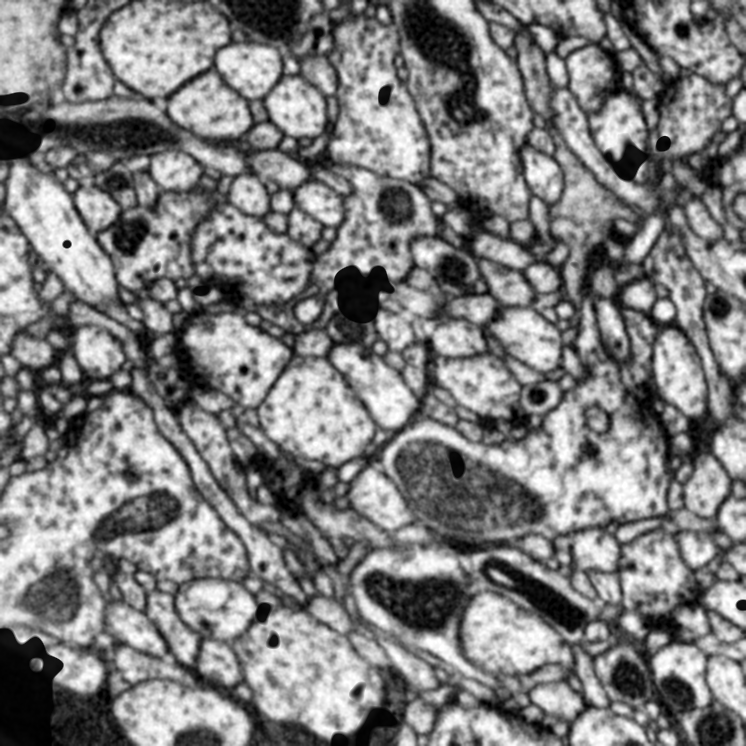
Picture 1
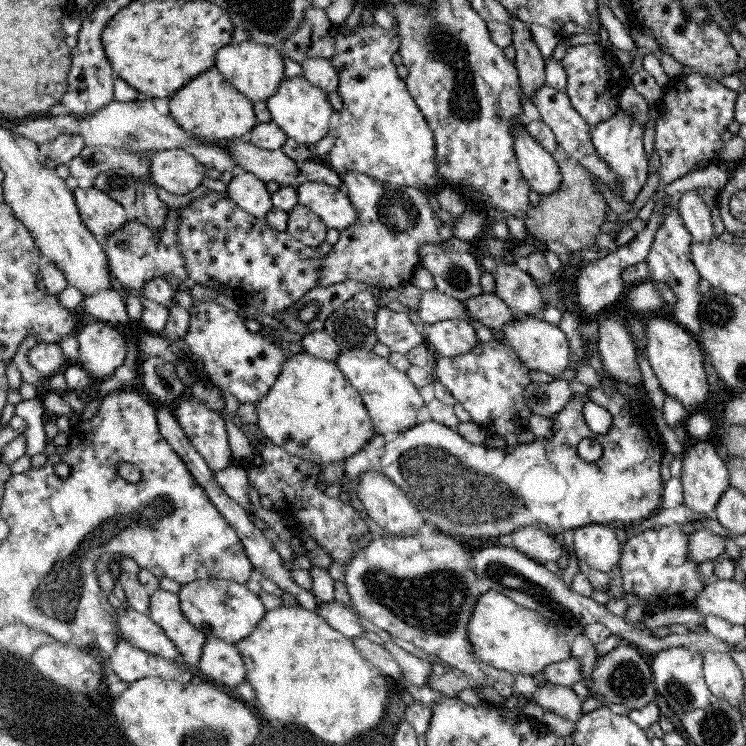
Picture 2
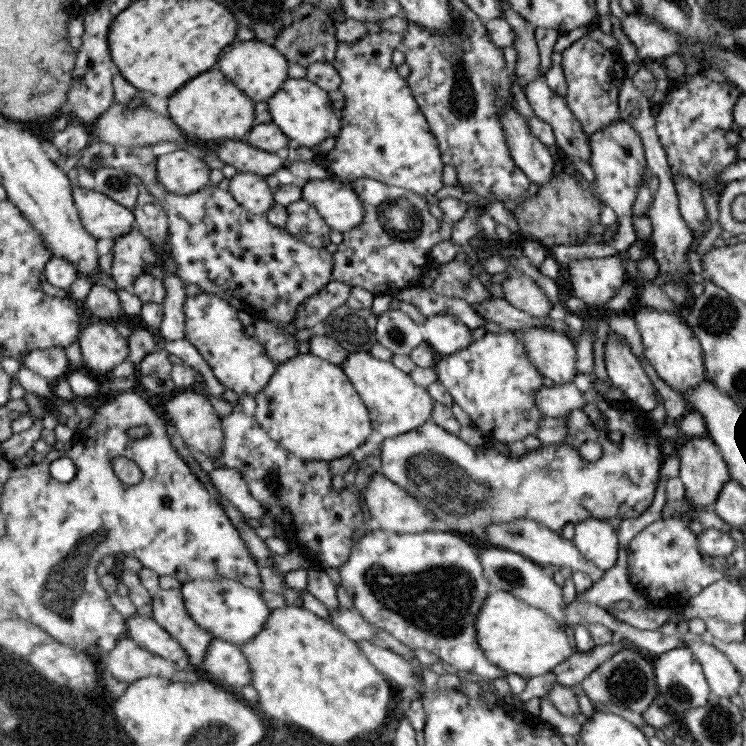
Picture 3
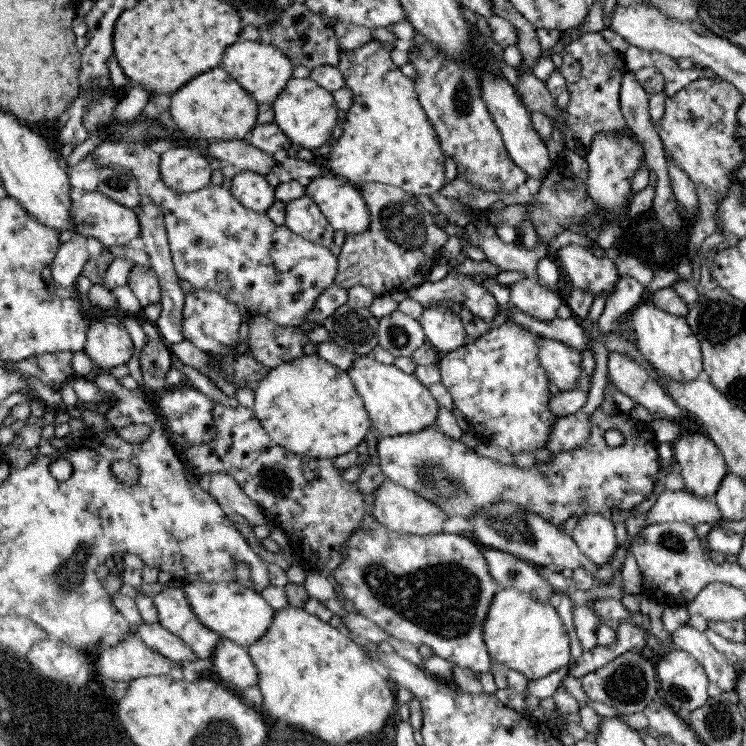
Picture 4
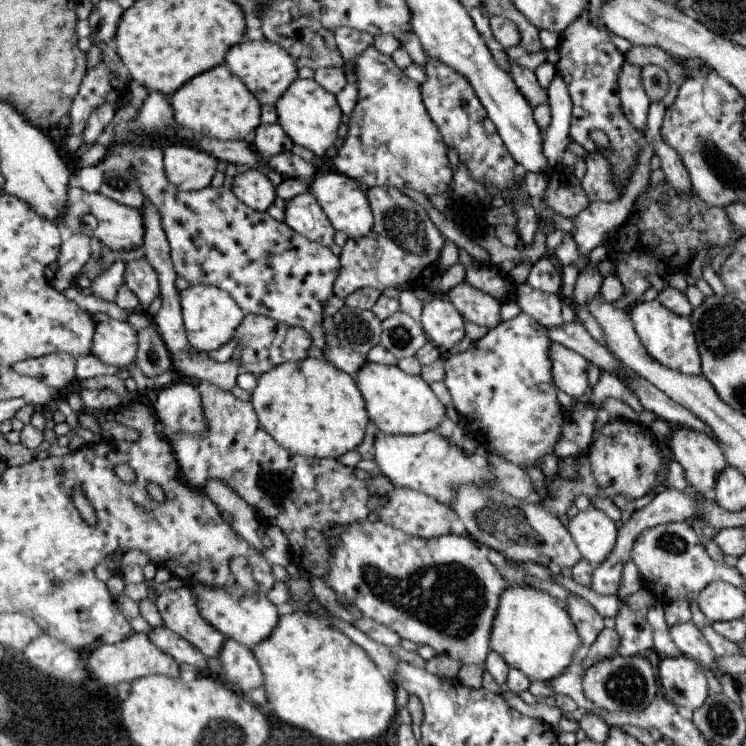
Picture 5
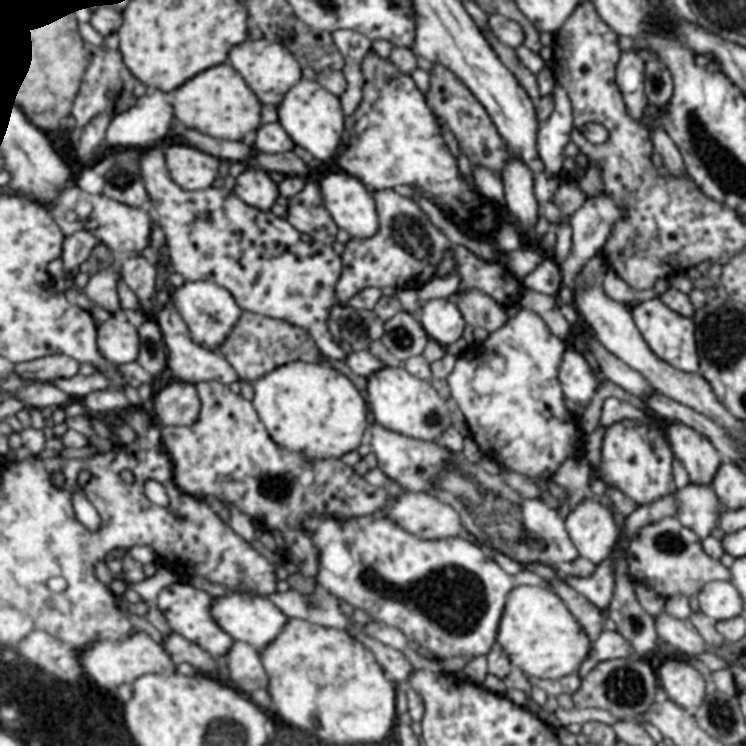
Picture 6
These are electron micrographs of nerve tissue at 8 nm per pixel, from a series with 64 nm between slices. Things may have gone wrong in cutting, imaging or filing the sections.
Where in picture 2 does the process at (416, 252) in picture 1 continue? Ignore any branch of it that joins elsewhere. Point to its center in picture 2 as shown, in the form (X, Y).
(456, 274)

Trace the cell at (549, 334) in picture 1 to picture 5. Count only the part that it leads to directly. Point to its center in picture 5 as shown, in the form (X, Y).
(571, 369)

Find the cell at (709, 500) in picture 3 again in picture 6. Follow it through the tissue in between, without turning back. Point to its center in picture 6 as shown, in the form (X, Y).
(696, 453)

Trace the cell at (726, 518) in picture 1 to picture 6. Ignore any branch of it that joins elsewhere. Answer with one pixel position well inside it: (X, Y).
(732, 487)

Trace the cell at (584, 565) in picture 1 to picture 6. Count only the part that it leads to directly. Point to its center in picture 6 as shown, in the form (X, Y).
(594, 529)

